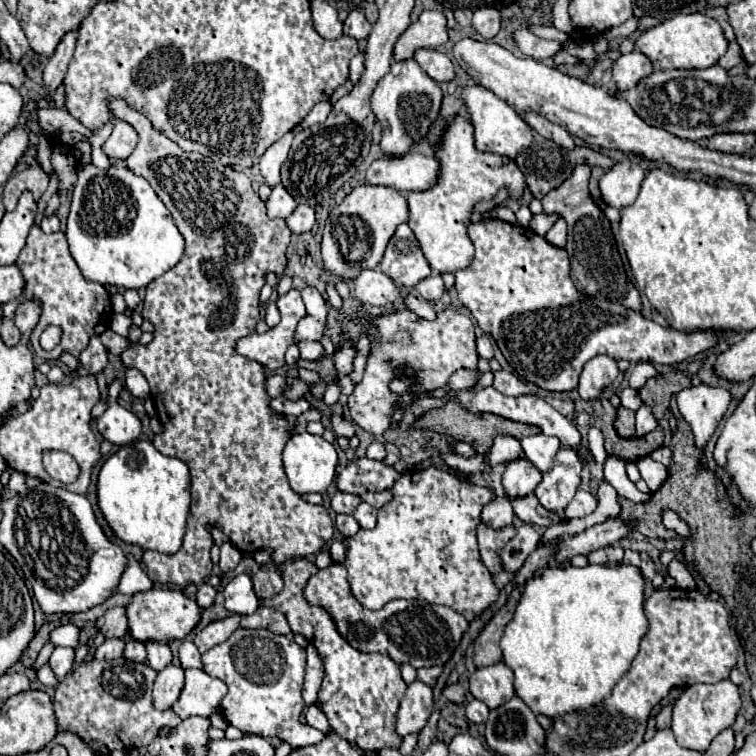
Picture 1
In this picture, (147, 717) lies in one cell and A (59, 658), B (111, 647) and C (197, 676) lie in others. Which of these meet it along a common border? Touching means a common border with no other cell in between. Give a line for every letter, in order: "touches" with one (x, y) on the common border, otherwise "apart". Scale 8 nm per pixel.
A: touches (66, 674)
B: touches (107, 660)
C: touches (175, 713)

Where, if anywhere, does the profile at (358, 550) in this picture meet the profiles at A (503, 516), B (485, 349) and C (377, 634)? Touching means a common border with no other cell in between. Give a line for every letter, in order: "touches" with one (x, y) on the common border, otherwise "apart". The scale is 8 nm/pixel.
A: touches (484, 506)
B: apart
C: touches (394, 598)

